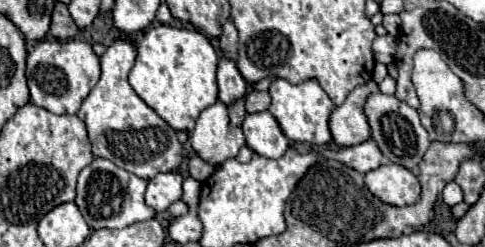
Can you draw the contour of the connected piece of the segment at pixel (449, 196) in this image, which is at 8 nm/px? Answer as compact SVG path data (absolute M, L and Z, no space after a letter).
M447 183L445 189L443 189L443 201L447 205L455 205L455 203L461 203L463 201L463 191L457 183Z

